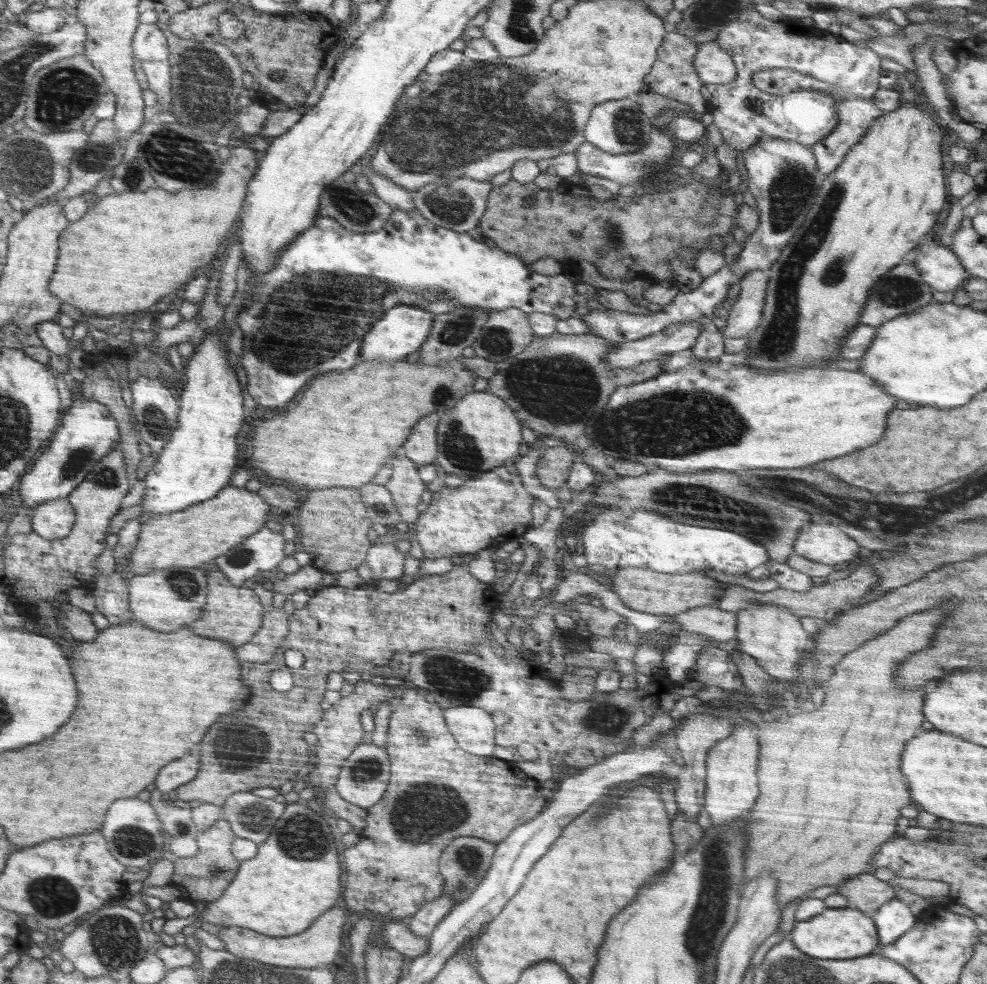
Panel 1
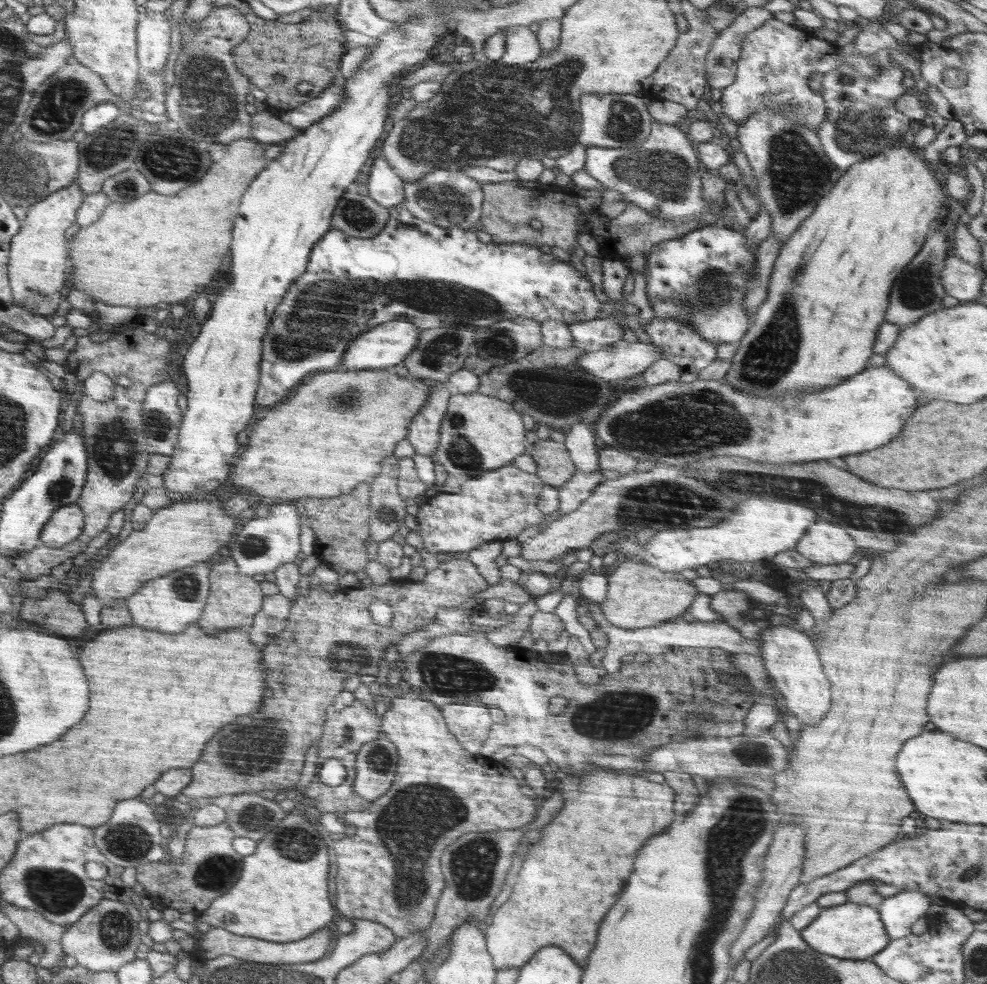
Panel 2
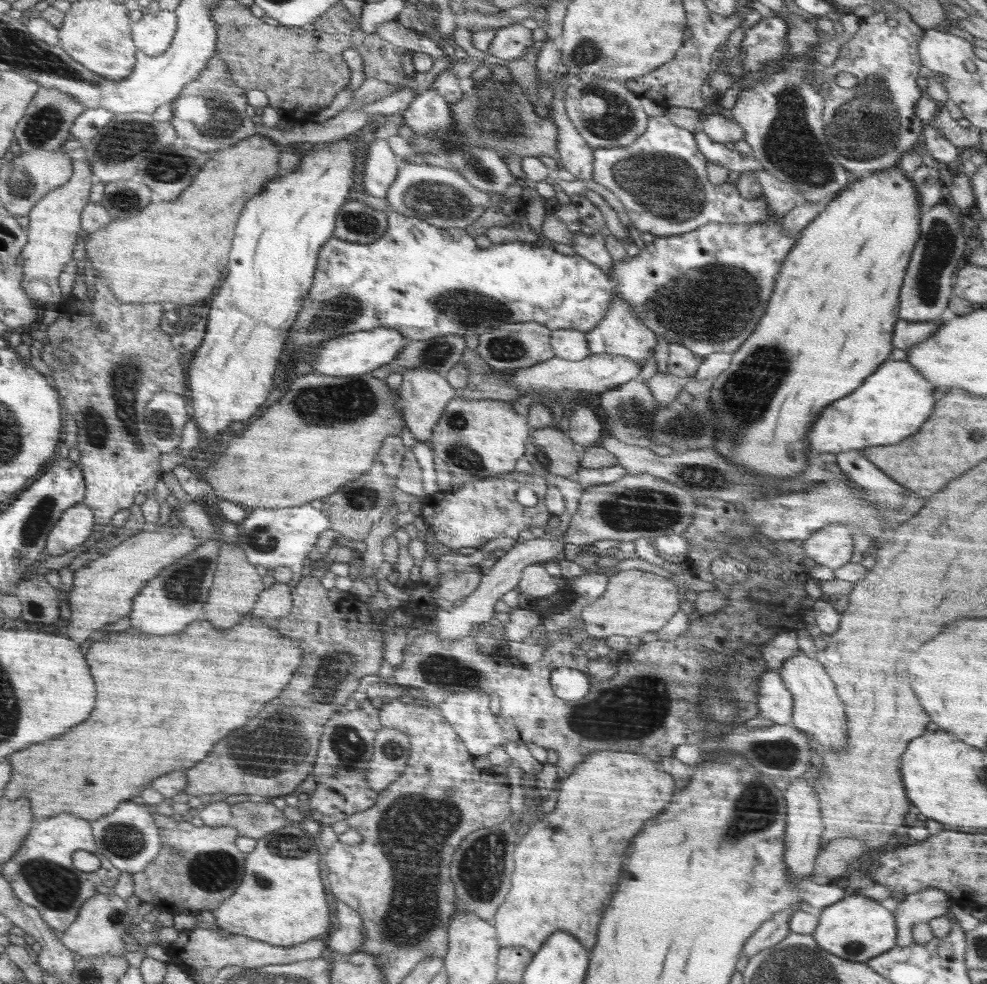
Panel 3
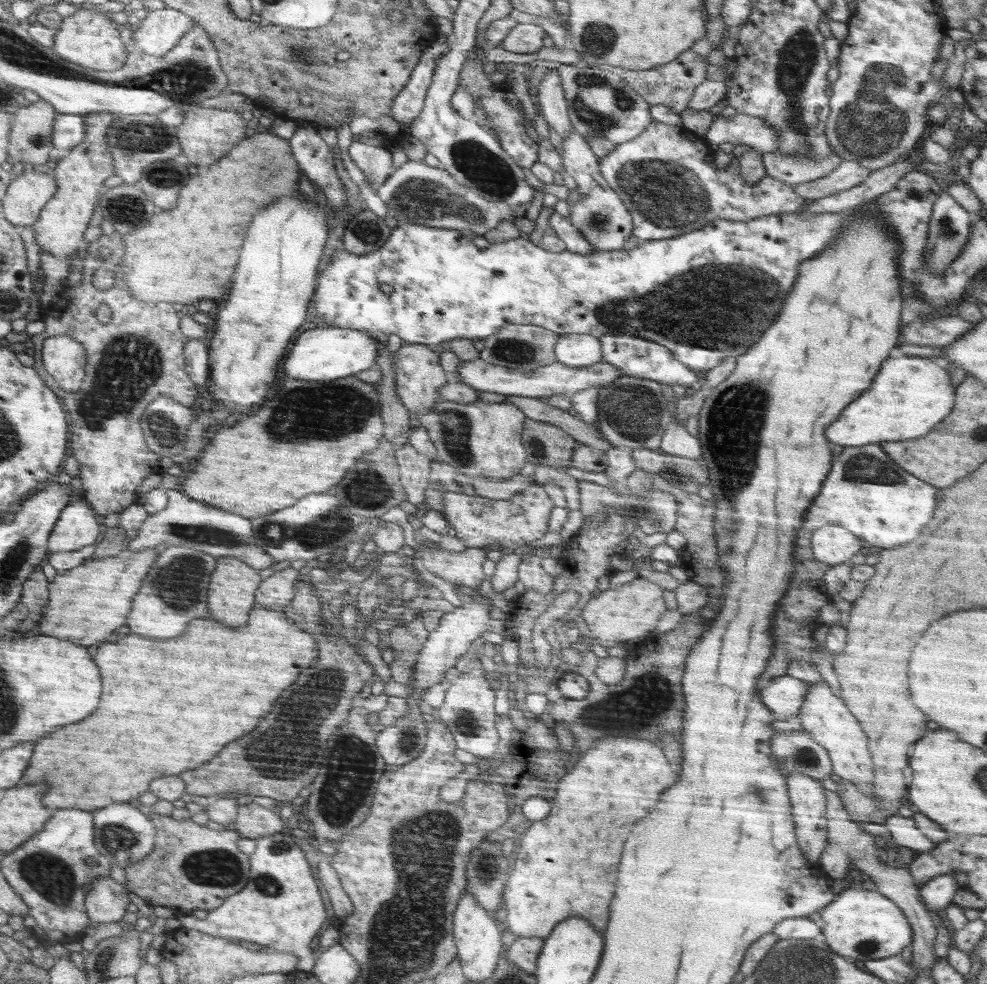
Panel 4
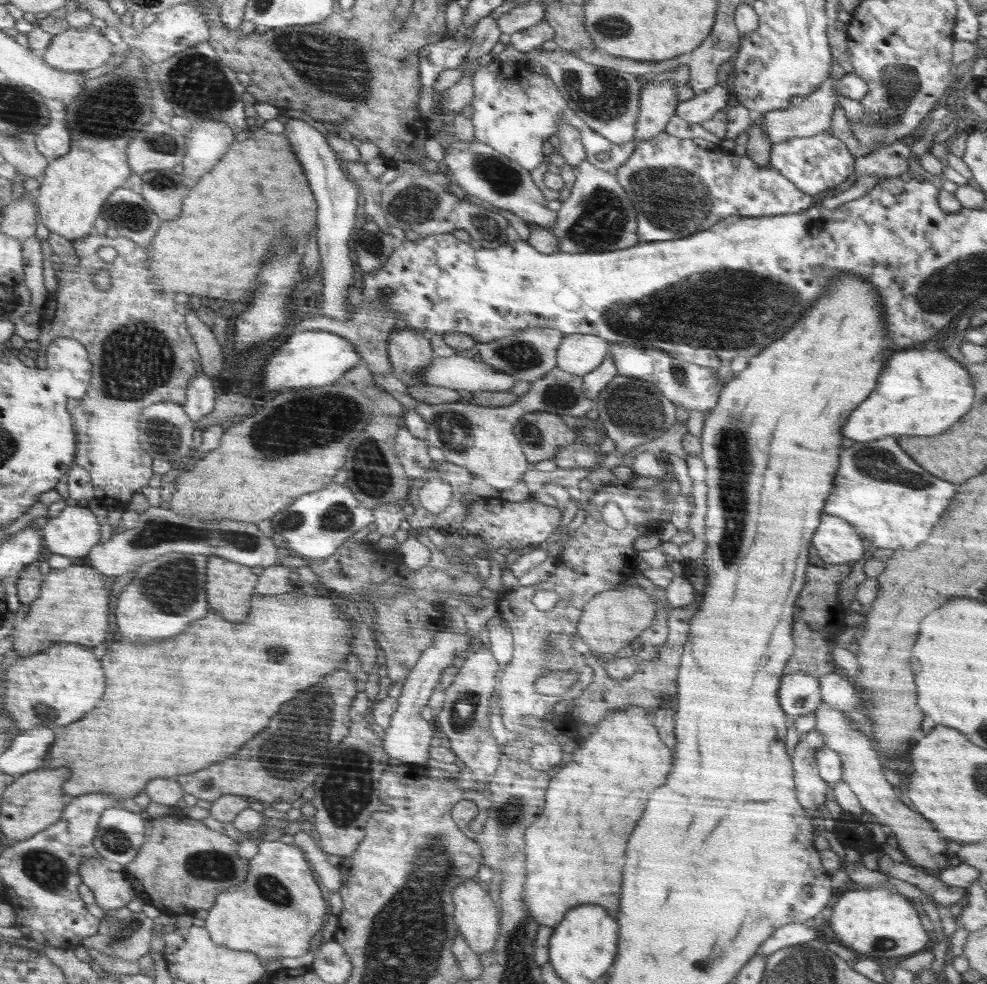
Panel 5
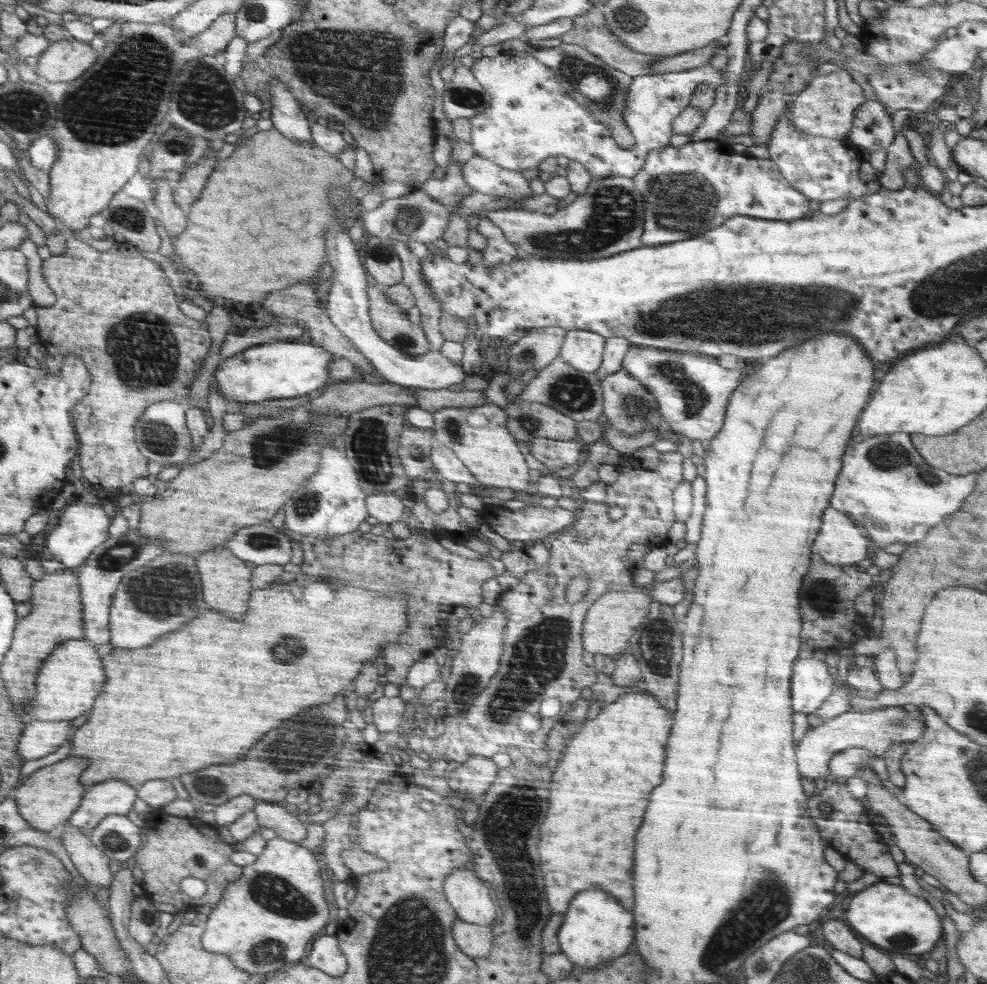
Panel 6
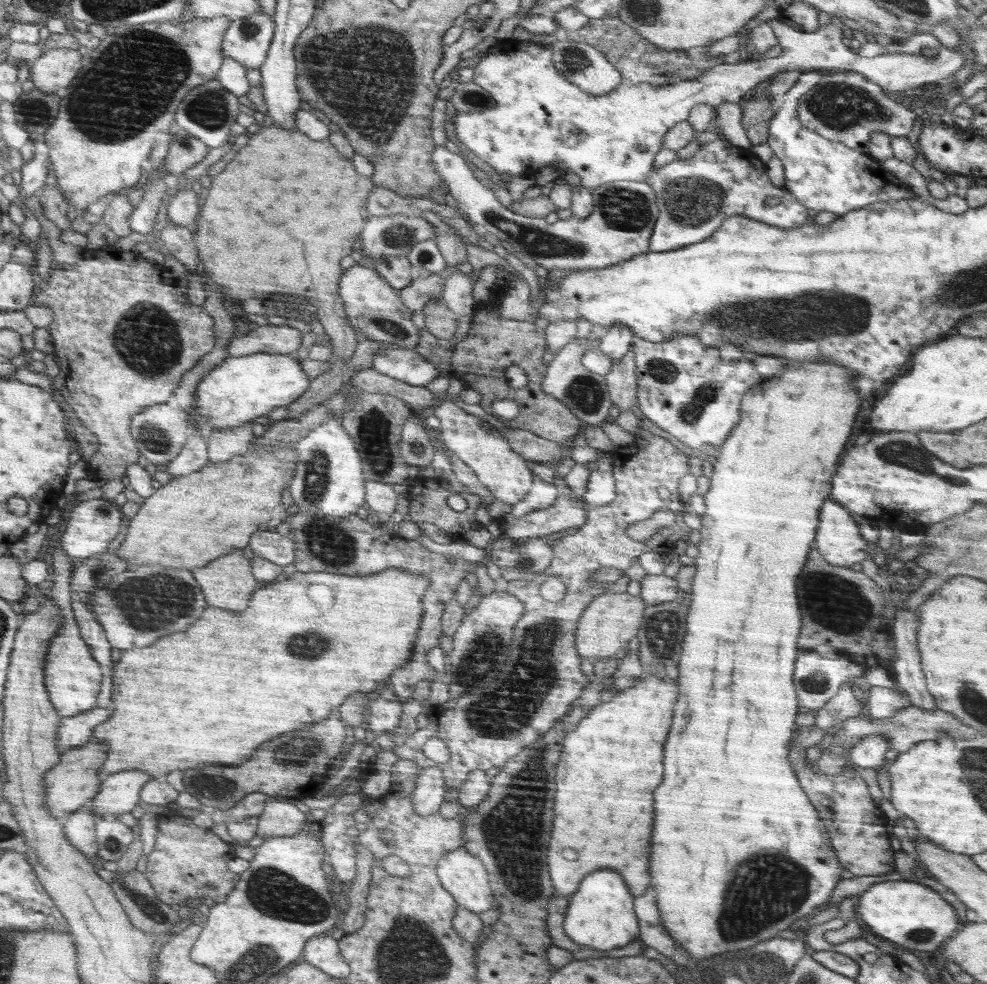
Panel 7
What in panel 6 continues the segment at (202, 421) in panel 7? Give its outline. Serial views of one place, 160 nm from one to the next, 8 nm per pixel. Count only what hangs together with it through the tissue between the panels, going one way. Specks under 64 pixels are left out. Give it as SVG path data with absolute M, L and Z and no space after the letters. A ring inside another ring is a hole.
M314 340L277 341L256 346L224 359L213 374L215 388L228 400L237 403L272 399L289 399L318 392L329 379L328 365L334 359L329 350L322 349Z

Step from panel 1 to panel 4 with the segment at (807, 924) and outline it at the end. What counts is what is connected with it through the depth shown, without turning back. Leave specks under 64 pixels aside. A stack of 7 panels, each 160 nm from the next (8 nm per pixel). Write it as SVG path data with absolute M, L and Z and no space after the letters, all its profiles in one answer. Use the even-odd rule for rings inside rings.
M844 890L837 892L835 899L820 911L824 920L821 932L828 942L827 946L850 961L862 963L903 954L913 939L913 932L906 915L895 902L878 891Z

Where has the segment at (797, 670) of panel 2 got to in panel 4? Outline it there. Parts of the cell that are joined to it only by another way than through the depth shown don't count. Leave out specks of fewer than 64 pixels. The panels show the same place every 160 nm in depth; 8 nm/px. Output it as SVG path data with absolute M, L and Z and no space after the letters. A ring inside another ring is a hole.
M822 680L820 683L808 684L806 696L798 713L804 731L808 732L811 737L821 744L827 751L833 764L833 777L844 778L849 780L858 788L862 794L872 794L870 784L874 780L874 768L872 768L872 758L866 748L868 740L866 734L860 730L858 720L848 712L844 702L832 693L828 684Z

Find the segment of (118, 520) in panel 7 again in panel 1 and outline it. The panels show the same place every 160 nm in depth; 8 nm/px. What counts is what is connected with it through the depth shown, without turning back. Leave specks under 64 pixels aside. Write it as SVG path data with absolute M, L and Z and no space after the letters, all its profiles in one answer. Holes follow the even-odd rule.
M66 498L47 500L32 508L33 531L42 539L52 541L64 539L76 526L77 513Z

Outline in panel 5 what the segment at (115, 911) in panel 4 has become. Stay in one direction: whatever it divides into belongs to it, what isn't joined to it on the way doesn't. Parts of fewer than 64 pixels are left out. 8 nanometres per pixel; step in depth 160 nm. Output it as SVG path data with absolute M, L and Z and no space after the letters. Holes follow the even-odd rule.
M86 859L81 864L81 875L100 908L119 908L125 911L126 904L137 894L132 883L124 878L122 871L112 871L107 865L107 862L98 859Z

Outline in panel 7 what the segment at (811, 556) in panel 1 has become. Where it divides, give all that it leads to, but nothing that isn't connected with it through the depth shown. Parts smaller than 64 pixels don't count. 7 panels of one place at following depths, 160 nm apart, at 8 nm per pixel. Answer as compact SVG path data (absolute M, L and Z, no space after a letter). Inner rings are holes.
M824 499L819 514L813 547L820 552L827 564L838 567L852 567L853 564L862 563L869 558L869 543L862 538L860 527L852 519L852 515L846 509L832 499Z

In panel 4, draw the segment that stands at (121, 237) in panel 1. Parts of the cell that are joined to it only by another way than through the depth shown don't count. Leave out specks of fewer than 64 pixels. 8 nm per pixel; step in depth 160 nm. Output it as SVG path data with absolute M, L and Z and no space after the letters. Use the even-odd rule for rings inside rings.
M260 130L241 141L204 174L188 180L180 190L174 210L166 210L140 230L122 235L126 246L125 280L134 298L184 302L186 306L197 304L194 300L204 300L202 296L226 294L238 264L238 250L242 248L246 228L254 214L282 196L296 196L300 170L292 153L284 138L269 130Z

